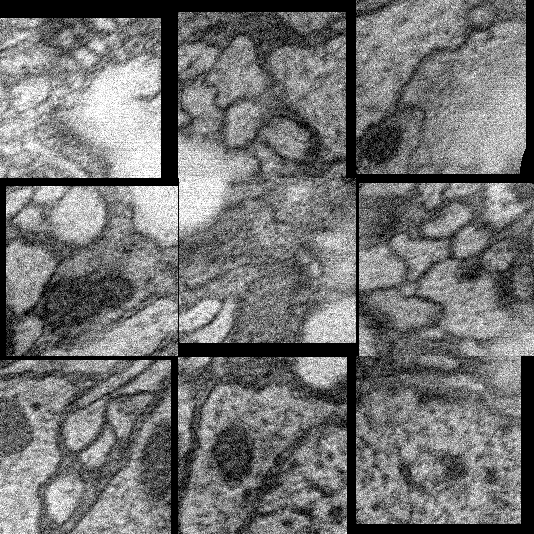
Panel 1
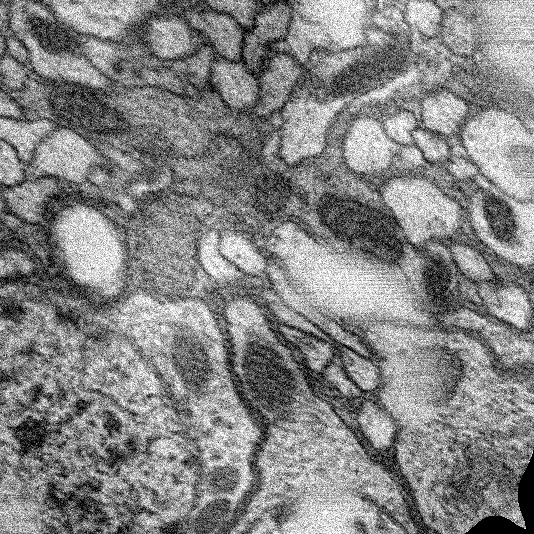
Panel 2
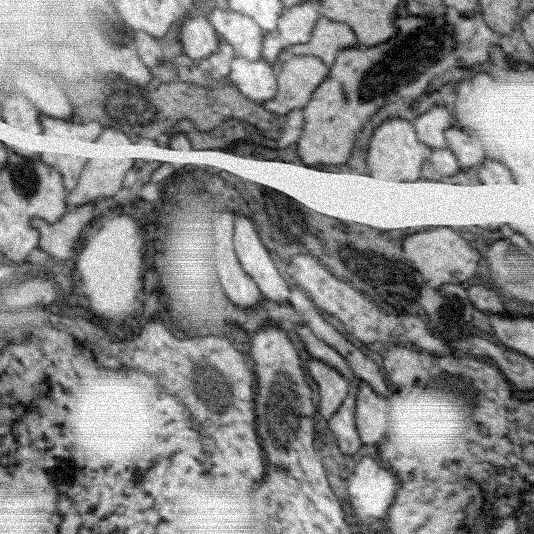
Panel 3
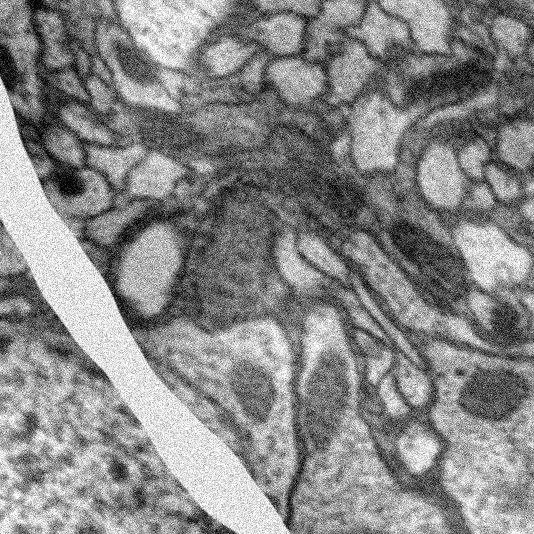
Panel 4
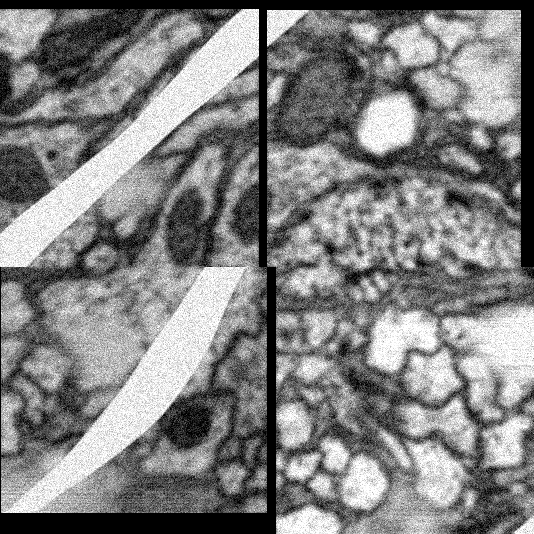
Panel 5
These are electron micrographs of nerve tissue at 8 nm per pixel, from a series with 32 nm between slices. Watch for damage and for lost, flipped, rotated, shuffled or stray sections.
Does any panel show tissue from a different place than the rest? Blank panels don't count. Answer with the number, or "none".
none

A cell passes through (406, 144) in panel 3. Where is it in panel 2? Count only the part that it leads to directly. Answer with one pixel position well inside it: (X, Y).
(366, 147)

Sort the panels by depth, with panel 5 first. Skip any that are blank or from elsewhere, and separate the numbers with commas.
5, 1, 4, 2, 3

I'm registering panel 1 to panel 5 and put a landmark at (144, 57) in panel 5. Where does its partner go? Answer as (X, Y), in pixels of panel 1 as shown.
(138, 334)

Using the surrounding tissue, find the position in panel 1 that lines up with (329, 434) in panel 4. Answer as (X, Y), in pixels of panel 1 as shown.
(150, 483)

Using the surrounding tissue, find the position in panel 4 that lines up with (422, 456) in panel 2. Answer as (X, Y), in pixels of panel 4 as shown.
(474, 468)

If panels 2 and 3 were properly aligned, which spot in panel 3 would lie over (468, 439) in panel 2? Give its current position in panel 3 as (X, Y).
(486, 474)

